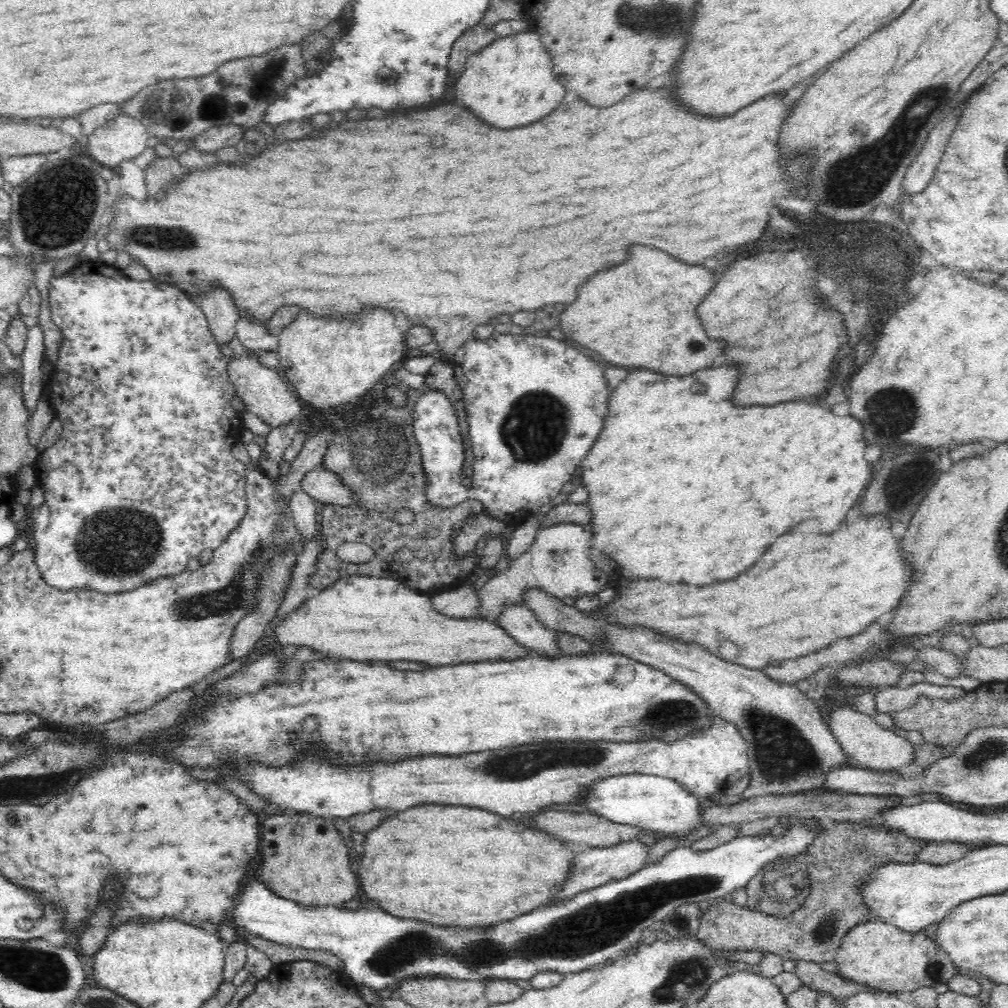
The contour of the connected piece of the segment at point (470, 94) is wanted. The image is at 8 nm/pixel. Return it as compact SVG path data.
M531 29L494 39L486 48L472 54L456 83L458 102L462 102L462 106L466 108L472 108L476 116L480 116L494 128L518 128L544 118L562 102L565 92L566 87L554 75L550 52L546 50L546 45L540 42L540 35Z

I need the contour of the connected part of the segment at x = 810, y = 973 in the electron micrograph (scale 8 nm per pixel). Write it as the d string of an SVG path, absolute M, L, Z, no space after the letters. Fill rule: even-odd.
M804 960L795 961L795 973L803 982L803 986L810 987L815 991L826 991L836 1000L846 1002L848 996L858 994L862 991L879 992L880 990L870 986L858 984L848 979L843 979L840 974L823 970L816 962L806 962Z

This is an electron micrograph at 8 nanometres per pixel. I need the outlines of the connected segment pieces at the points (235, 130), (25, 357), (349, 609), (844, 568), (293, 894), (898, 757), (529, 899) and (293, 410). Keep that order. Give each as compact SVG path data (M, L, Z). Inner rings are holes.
M233 124L214 126L195 137L192 147L202 152L214 153L224 147L238 147L238 144L242 143L242 136L247 128L248 126L234 126Z
M40 325L31 326L27 332L26 346L21 354L22 359L22 395L24 395L24 405L28 411L36 410L40 394L42 394L42 384L46 381L42 373L44 364L44 332Z
M343 576L332 590L324 590L320 596L310 598L298 610L294 610L274 630L274 636L284 648L312 647L314 651L331 660L383 661L384 663L408 660L428 665L430 668L458 665L459 663L484 661L513 661L531 656L531 650L520 645L510 633L496 621L474 618L452 618L434 609L431 595L398 581L395 578L371 576Z
M884 513L874 514L874 516L860 516L856 522L848 522L848 524L842 522L840 528L836 532L832 532L832 534L822 534L816 520L806 520L806 522L798 524L798 526L794 526L794 530L790 530L782 538L778 538L778 542L774 542L774 546L770 546L770 550L764 554L764 558L758 560L750 570L746 570L738 578L724 580L724 582L716 582L712 586L694 588L694 586L688 586L686 582L682 582L682 584L656 582L656 586L654 586L654 582L650 584L650 582L644 582L644 580L642 582L632 582L632 584L628 584L628 580L620 580L618 600L614 604L610 604L610 606L601 603L598 610L603 606L603 611L601 612L601 616L597 618L602 623L616 623L616 625L624 625L624 627L632 625L650 627L650 629L666 635L666 637L674 637L674 639L686 643L700 644L702 648L706 648L708 652L712 652L718 658L724 658L728 662L736 662L736 664L744 666L745 668L755 670L763 670L771 666L774 660L785 661L801 658L802 656L814 653L814 651L828 646L831 642L839 638L846 638L861 633L872 622L876 622L882 614L886 614L892 608L896 608L900 604L900 598L912 586L912 568L906 564L904 554L902 554L902 548L900 548L900 542L894 538L888 520L890 518Z
M283 812L282 814L284 814L284 816L270 816L270 818L266 818L264 822L261 822L262 840L260 840L259 855L262 860L262 874L260 874L260 878L262 878L262 882L266 887L271 891L274 890L274 894L277 894L279 897L290 898L290 900L296 901L302 906L334 905L335 907L338 907L344 904L346 900L354 898L354 896L360 892L360 884L358 884L356 874L354 874L354 872L348 872L348 846L344 844L342 836L340 836L340 831L334 826L332 819L312 815L311 813L297 814L296 812ZM336 870L338 870L338 872L348 872L348 884L346 884L346 878L344 878L344 884L338 884L338 874L336 874Z
M850 708L834 710L828 720L829 726L829 730L842 747L846 758L858 762L858 764L850 762L852 766L877 772L891 772L898 766L912 764L915 757L913 746L908 743L908 740L890 732L890 730L882 729L882 726L874 721L873 716L860 713L860 711L856 712Z
M421 805L403 810L394 816L384 820L376 830L372 830L366 838L364 844L364 856L362 856L362 868L360 868L360 884L362 890L366 892L368 898L372 898L378 906L382 906L386 912L400 918L414 918L414 920L426 920L426 922L434 922L440 926L490 926L490 924L498 924L502 920L512 920L516 916L528 914L530 910L548 904L550 898L556 896L556 892L562 890L562 886L566 884L566 880L570 878L570 868L574 864L574 852L560 840L552 840L546 832L542 830L534 830L534 828L526 828L524 824L516 824L510 822L508 818L500 816L496 813L475 809L466 806L445 806L445 805Z
M252 352L234 355L228 359L230 380L234 383L235 392L242 399L246 411L260 416L272 429L286 423L297 424L298 414L302 410L301 399L291 389L280 370L262 365L258 355Z

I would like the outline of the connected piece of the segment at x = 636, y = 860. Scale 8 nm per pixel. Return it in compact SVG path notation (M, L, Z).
M630 840L628 842L620 842L612 846L604 848L591 847L582 854L576 856L576 864L572 868L572 878L568 880L566 888L558 894L558 900L570 898L582 890L590 890L597 886L602 886L605 882L621 879L634 874L634 871L640 870L648 862L648 852L650 847L644 841Z

